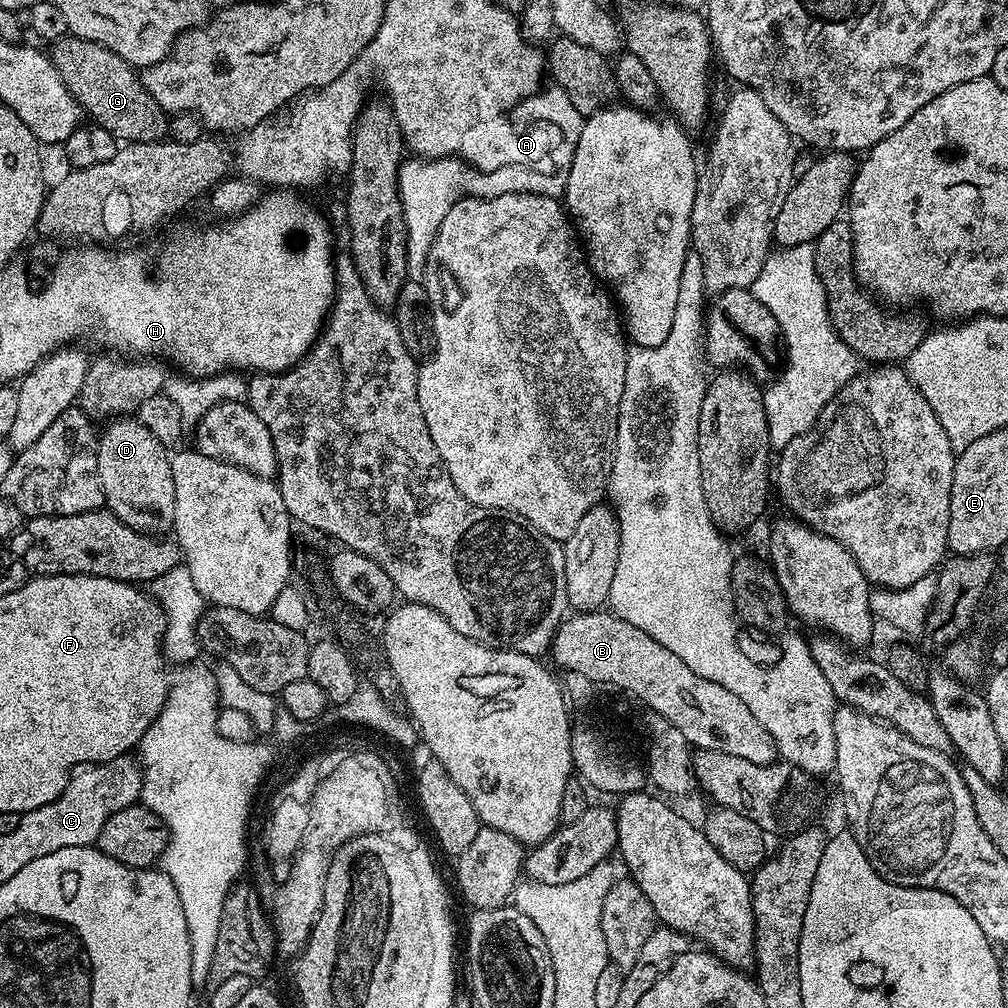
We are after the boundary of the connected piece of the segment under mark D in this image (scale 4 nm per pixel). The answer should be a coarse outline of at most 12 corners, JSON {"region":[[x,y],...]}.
{"region":[[135,418],[98,436],[104,504],[135,532],[172,527],[169,449]]}

